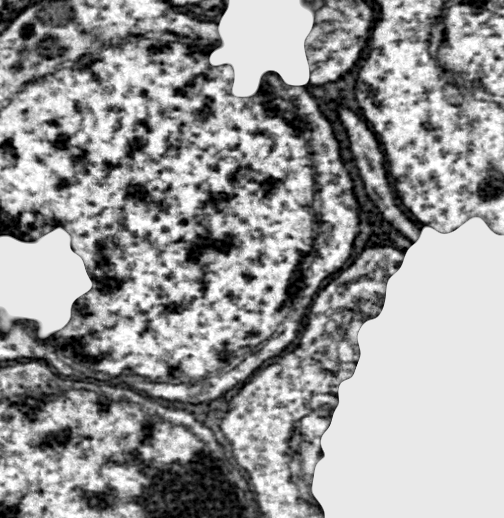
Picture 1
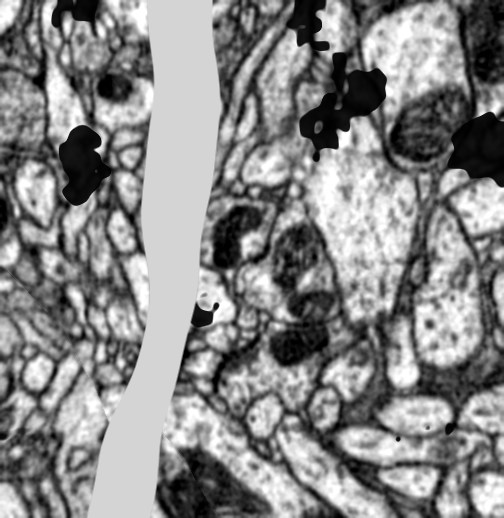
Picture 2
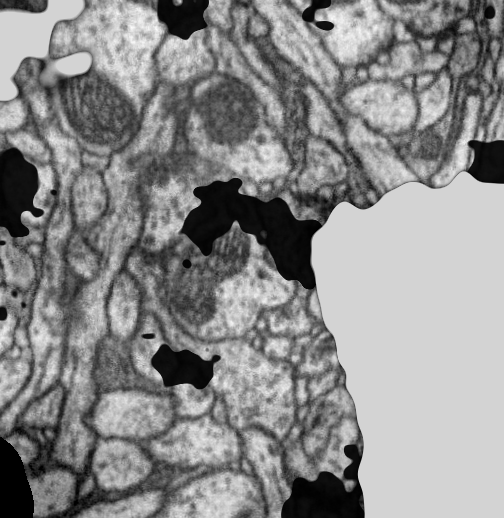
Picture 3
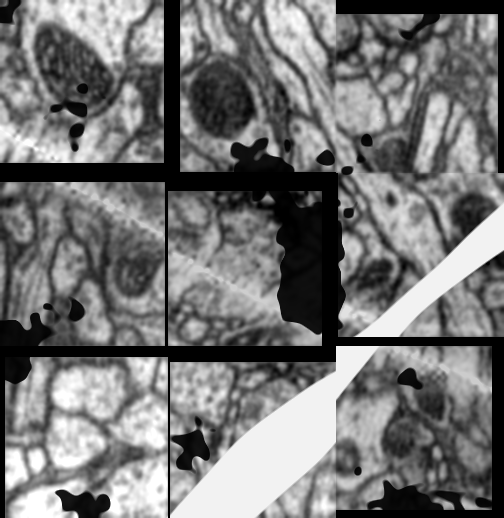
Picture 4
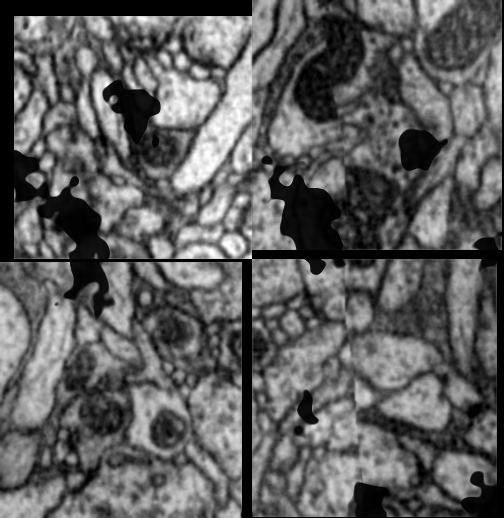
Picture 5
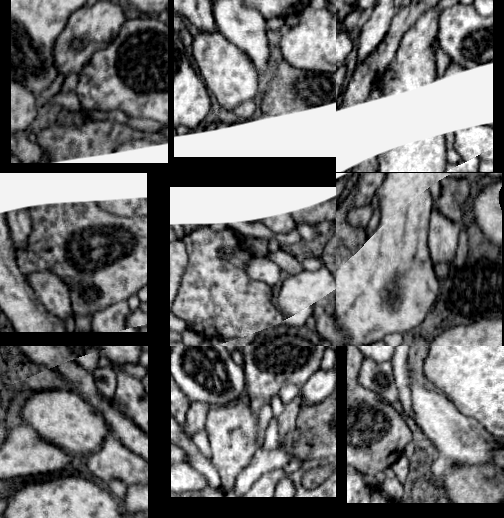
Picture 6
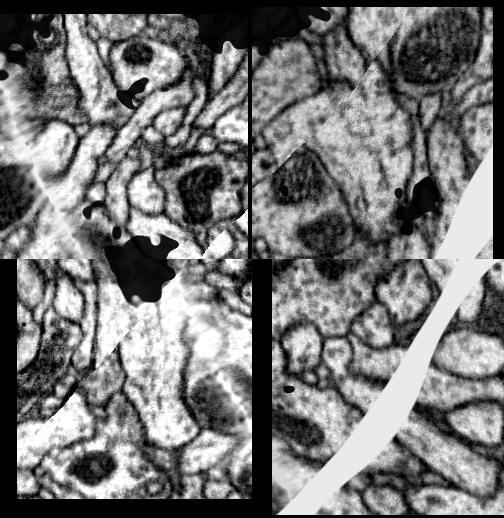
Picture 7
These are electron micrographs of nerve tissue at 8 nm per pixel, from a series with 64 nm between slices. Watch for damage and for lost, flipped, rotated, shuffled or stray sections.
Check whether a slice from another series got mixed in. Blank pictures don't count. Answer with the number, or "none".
1

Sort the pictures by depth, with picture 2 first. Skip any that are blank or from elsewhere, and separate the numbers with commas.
2, 7, 3, 4, 5, 6

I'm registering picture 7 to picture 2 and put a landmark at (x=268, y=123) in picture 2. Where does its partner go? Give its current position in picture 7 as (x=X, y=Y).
(x=242, y=86)

